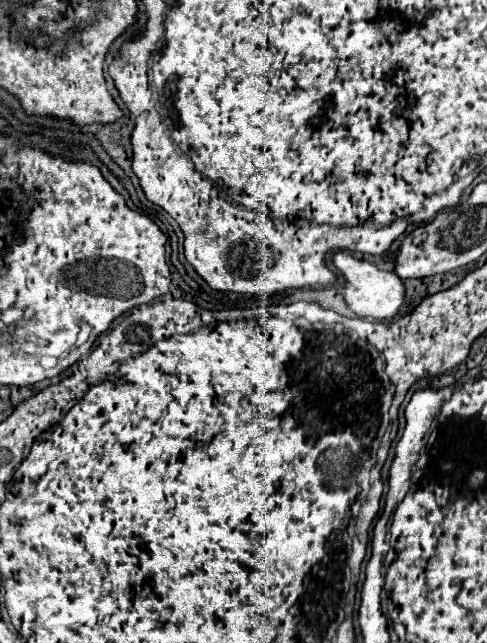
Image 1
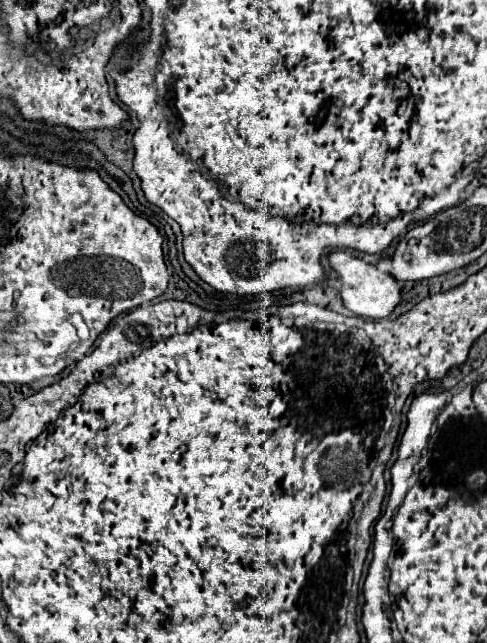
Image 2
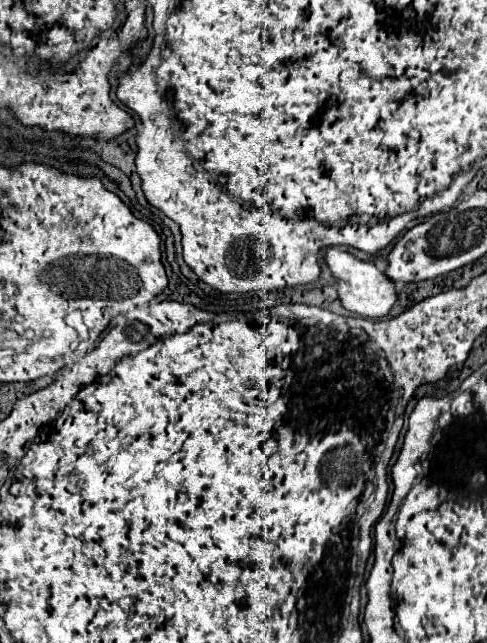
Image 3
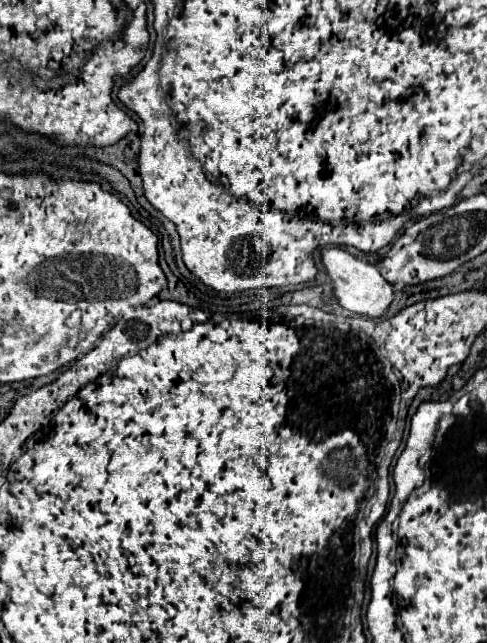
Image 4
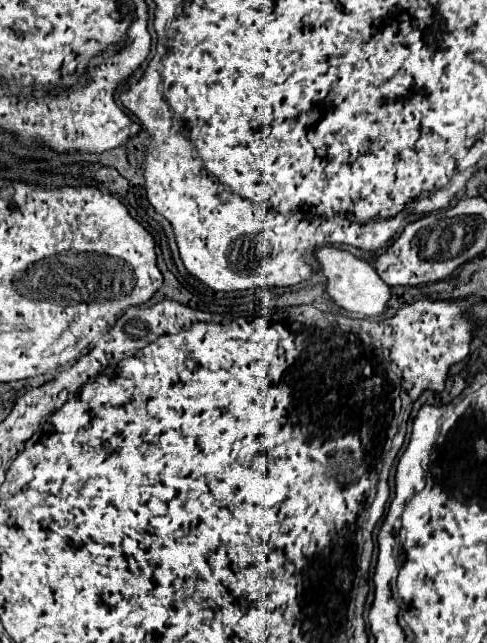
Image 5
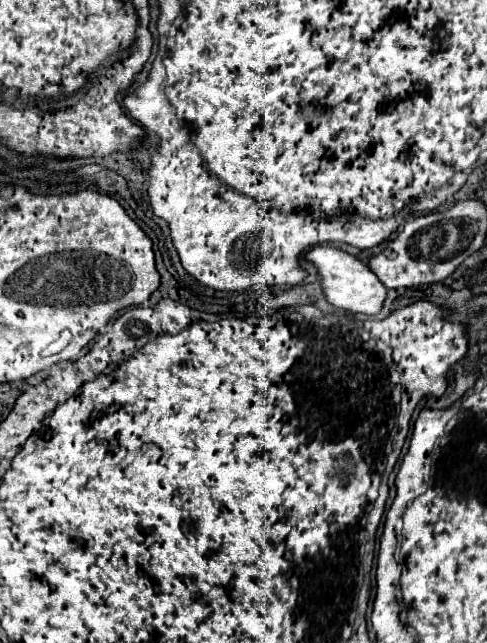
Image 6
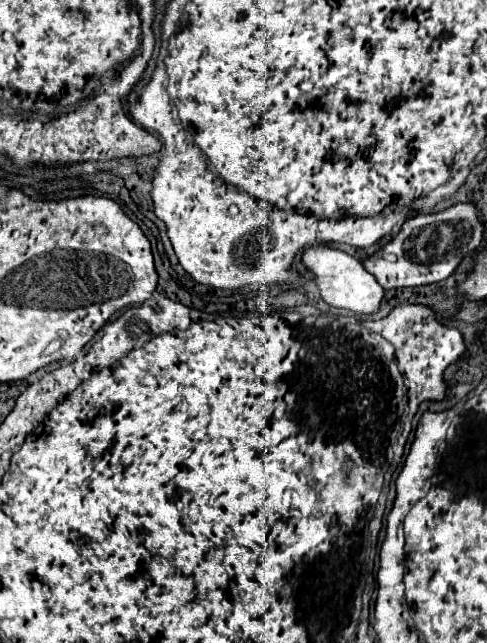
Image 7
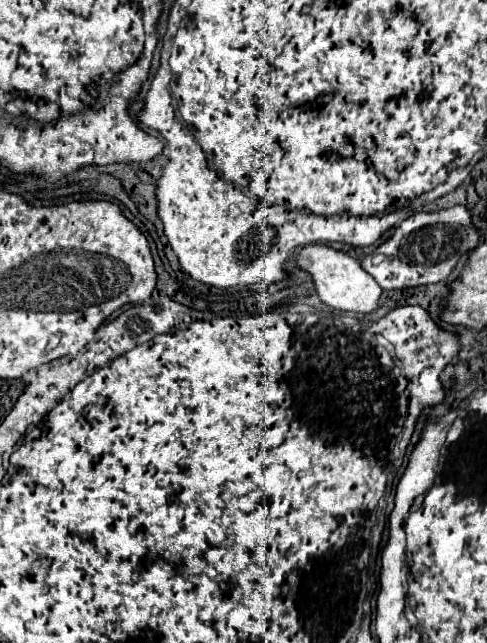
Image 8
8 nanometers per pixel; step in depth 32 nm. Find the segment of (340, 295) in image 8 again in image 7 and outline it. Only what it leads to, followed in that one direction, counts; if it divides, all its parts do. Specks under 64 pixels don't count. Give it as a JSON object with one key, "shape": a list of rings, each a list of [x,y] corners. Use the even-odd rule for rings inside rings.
{"shape":[[[312,246],[302,254],[302,262],[316,274],[316,284],[320,288],[320,294],[326,304],[334,308],[344,308],[356,314],[374,314],[380,308],[380,302],[384,298],[384,288],[378,284],[378,280],[364,268],[364,264],[348,256],[346,252],[330,246]]]}

